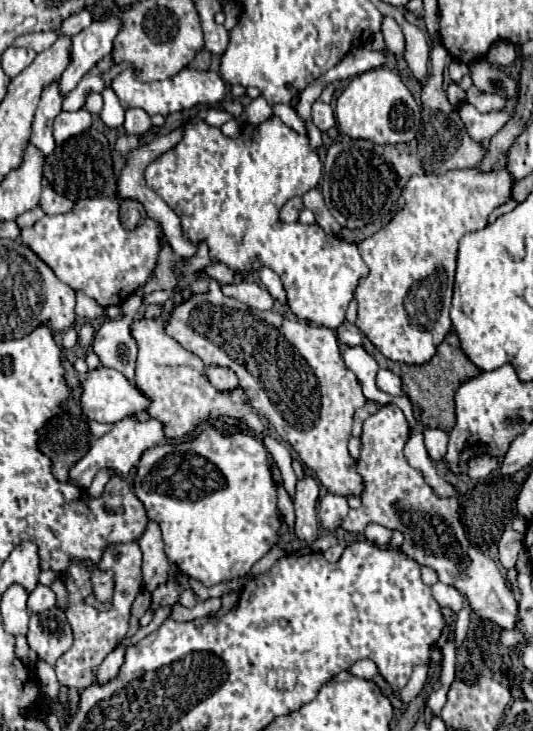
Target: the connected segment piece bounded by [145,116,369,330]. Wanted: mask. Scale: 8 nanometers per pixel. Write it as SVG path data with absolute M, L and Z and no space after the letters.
M277 116L253 128L243 126L239 138L225 138L219 128L207 126L201 120L185 124L183 140L153 160L145 170L145 180L181 218L183 232L191 242L207 240L213 260L227 264L241 276L255 272L261 264L273 268L285 286L287 304L299 320L309 320L335 330L345 322L345 312L355 296L361 278L367 278L369 268L361 260L355 244L327 234L321 226L285 224L279 220L279 208L293 196L301 196L315 188L321 178L321 160L309 146L309 138L293 132Z

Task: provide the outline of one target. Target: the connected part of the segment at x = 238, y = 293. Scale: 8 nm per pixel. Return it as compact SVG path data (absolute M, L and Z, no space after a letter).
M241 280L241 282L233 282L221 288L225 296L233 296L237 300L241 300L243 304L255 308L255 310L271 310L273 308L273 298L271 294L259 286L257 282L251 280Z

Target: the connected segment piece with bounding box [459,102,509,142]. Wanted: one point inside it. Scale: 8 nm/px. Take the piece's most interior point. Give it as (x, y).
(481, 127)

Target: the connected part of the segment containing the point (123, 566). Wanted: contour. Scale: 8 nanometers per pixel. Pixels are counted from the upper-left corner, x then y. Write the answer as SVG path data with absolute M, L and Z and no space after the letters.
M135 540L125 542L125 544L107 544L103 558L97 564L99 570L111 570L113 572L113 580L115 580L115 594L111 600L111 608L101 612L97 608L93 608L91 604L85 602L87 596L93 594L93 574L95 568L89 560L81 560L81 562L71 562L67 568L67 576L65 576L65 586L69 592L69 608L65 610L67 620L73 628L73 646L71 650L67 650L59 660L57 660L57 680L61 686L65 688L75 688L75 690L85 690L91 684L95 684L97 680L97 668L103 662L103 658L115 650L115 644L119 644L119 640L127 634L129 630L129 618L131 618L131 606L133 600L137 598L137 594L143 590L143 576L141 576L141 550L139 544Z

